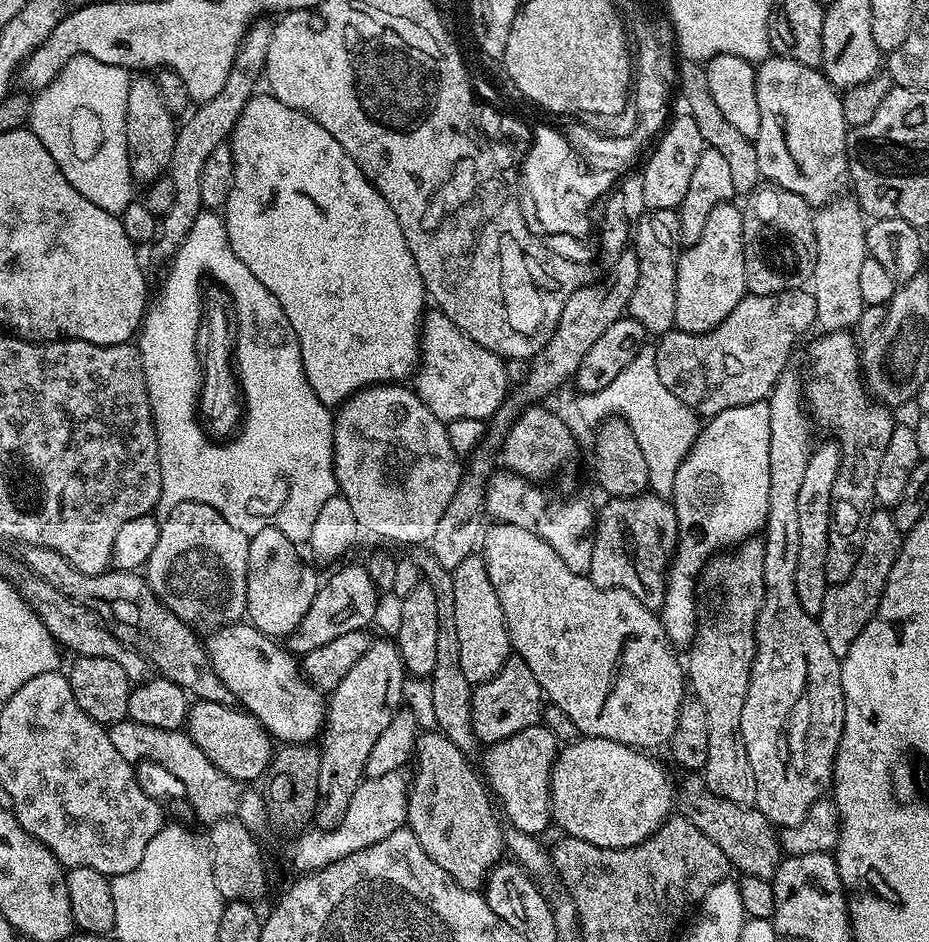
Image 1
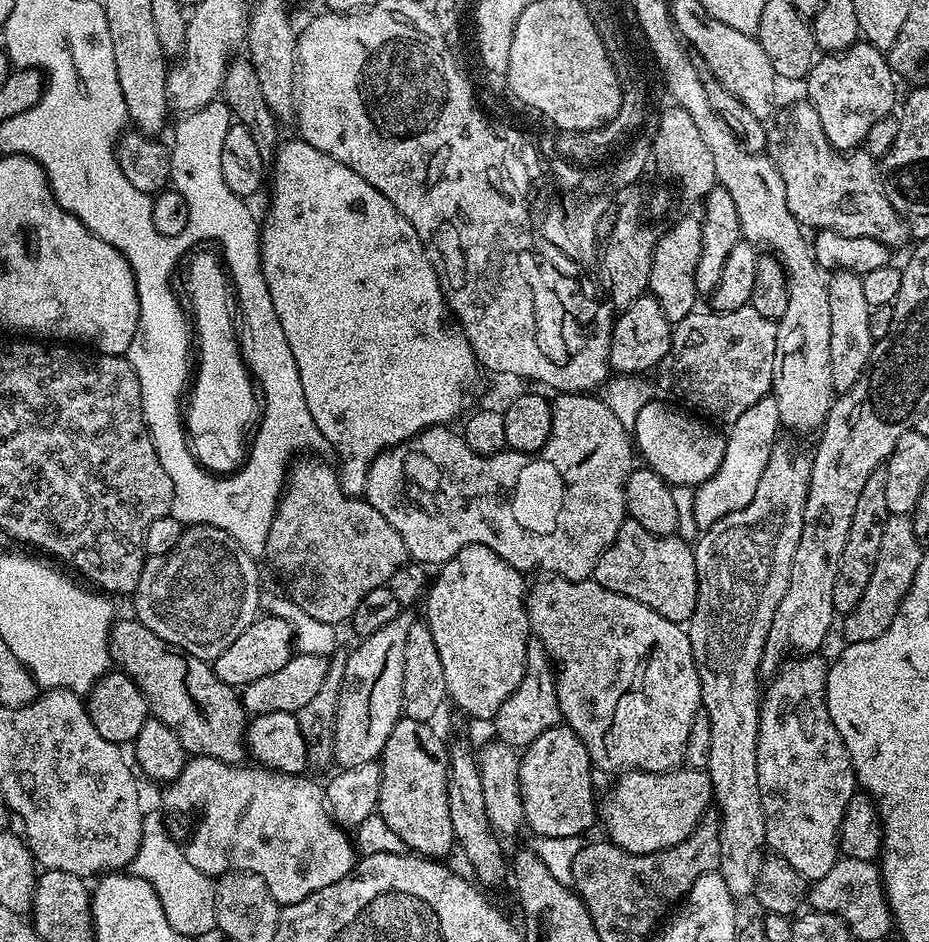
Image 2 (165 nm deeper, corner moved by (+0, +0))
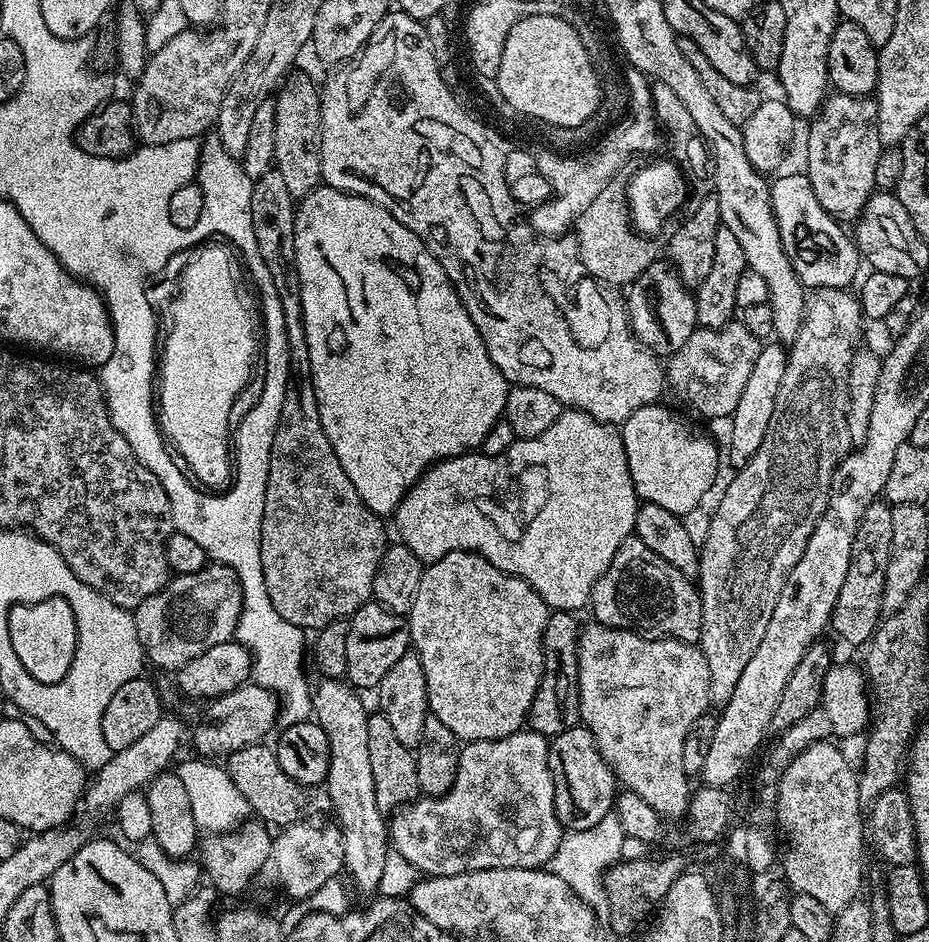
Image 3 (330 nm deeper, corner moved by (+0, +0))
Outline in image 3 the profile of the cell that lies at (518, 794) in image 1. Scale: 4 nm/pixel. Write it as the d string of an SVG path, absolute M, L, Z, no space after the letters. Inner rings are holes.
M583 726L565 728L562 734L551 737L548 753L550 754L550 774L554 778L554 806L561 825L571 833L587 830L590 826L601 822L602 818L606 818L613 811L613 804L618 793L618 781L608 763L602 758L590 730Z

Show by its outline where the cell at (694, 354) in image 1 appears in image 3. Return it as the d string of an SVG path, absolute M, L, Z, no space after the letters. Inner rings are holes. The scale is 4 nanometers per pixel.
M733 322L721 328L697 327L696 331L686 338L682 350L671 353L666 360L666 384L673 388L690 407L712 420L731 417L738 406L738 398L742 398L742 390L746 390L746 381L754 371L754 362L758 362L762 342L750 330L746 330L743 322Z

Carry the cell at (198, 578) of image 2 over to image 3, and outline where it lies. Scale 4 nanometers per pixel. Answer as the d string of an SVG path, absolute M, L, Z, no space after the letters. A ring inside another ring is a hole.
M209 562L202 570L194 574L173 575L168 585L158 594L150 594L150 598L143 600L136 609L136 629L138 638L144 647L144 655L152 660L160 668L175 670L181 668L190 658L198 658L198 654L206 654L210 646L227 644L236 635L238 620L244 609L244 591L240 588L240 580L236 577L236 571L225 564Z

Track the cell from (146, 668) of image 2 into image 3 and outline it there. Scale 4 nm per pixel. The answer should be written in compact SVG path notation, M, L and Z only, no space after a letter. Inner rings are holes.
M264 742L251 744L233 752L226 760L226 771L234 786L238 786L242 798L248 800L249 809L268 826L299 824L311 821L319 812L327 813L330 808L327 791L320 786L294 782L294 778L290 778L290 774L278 766L275 751L266 745Z

